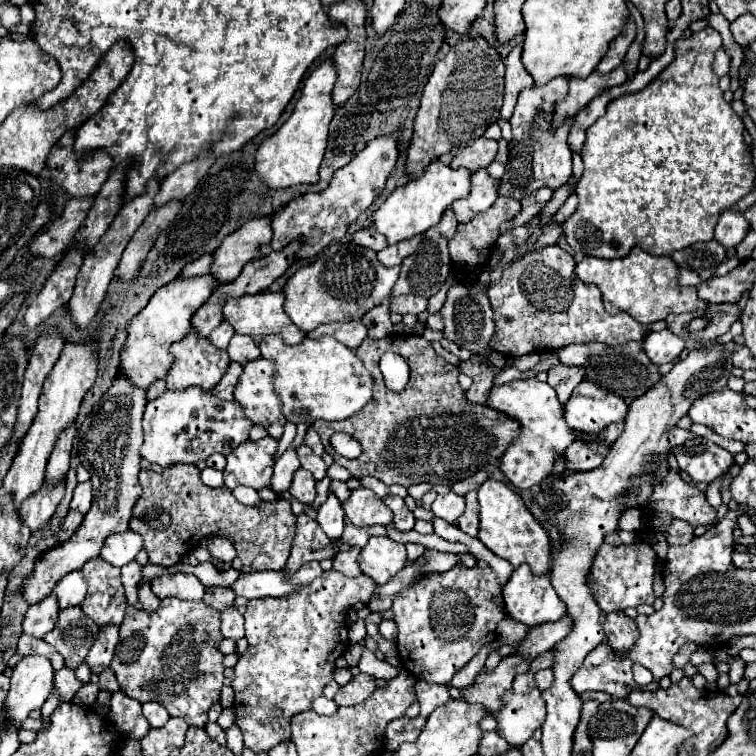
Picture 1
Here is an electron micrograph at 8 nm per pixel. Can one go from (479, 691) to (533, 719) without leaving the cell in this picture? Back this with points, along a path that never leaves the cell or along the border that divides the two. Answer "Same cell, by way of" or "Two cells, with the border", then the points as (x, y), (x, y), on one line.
Two cells, with the border (492, 714), (499, 712), (499, 709), (503, 706), (501, 697), (506, 693), (511, 693), (512, 684), (515, 680), (515, 677), (517, 675), (529, 672)

